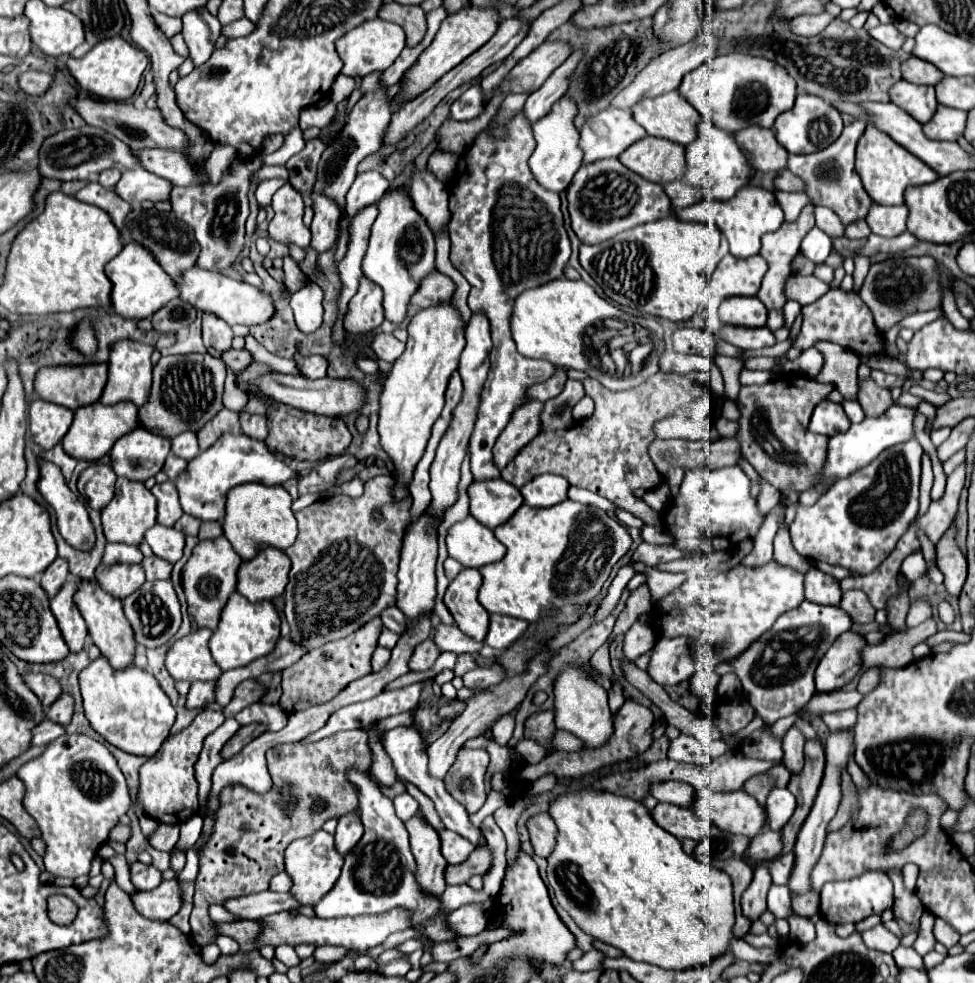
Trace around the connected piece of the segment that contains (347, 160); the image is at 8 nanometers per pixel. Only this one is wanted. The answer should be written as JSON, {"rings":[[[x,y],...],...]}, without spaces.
{"rings":[[[370,73],[368,77],[362,77],[360,81],[360,91],[362,97],[360,101],[352,107],[350,113],[350,121],[346,123],[346,127],[340,131],[340,135],[328,145],[328,149],[322,153],[322,159],[318,163],[318,181],[314,185],[314,191],[322,191],[328,197],[332,197],[340,207],[344,207],[344,197],[352,185],[352,181],[356,179],[356,167],[358,163],[380,149],[380,141],[384,135],[384,129],[390,123],[390,107],[388,107],[388,87],[382,85],[380,81],[382,73]]]}

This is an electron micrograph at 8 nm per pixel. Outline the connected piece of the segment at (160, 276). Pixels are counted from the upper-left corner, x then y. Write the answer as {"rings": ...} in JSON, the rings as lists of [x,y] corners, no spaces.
{"rings":[[[128,243],[110,263],[105,266],[105,273],[112,281],[112,295],[110,295],[110,309],[108,313],[120,315],[130,321],[140,321],[156,313],[162,305],[178,297],[176,283],[170,275],[164,273],[164,269],[156,263],[150,251],[140,247],[138,243]]]}

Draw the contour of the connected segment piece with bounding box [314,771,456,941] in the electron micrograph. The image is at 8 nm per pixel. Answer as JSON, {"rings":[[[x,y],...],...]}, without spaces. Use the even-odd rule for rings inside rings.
{"rings":[[[350,771],[348,779],[358,787],[360,793],[360,815],[364,823],[364,837],[358,841],[358,845],[344,857],[342,875],[338,877],[336,885],[318,901],[314,907],[316,917],[332,919],[332,917],[344,917],[344,915],[364,915],[364,913],[382,913],[392,907],[406,907],[412,915],[412,925],[426,923],[426,935],[430,941],[448,941],[454,939],[456,933],[452,933],[444,925],[444,915],[436,917],[440,909],[440,901],[426,895],[418,883],[414,881],[414,857],[410,853],[408,845],[408,831],[404,823],[396,817],[394,805],[390,799],[386,799],[378,785],[366,779],[358,771]]]}

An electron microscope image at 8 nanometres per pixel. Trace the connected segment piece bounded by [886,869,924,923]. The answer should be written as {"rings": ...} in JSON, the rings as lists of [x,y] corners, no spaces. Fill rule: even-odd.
{"rings":[[[888,869],[886,873],[892,883],[894,883],[894,917],[896,919],[904,919],[908,923],[912,921],[918,921],[922,911],[924,911],[924,905],[922,901],[904,887],[904,879],[902,879],[902,869]]]}

